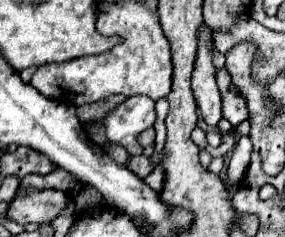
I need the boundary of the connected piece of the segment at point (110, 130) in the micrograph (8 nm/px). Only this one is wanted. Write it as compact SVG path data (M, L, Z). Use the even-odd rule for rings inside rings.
M131 96L99 122L111 144L123 146L131 156L143 154L137 136L155 124L155 102L149 96Z

